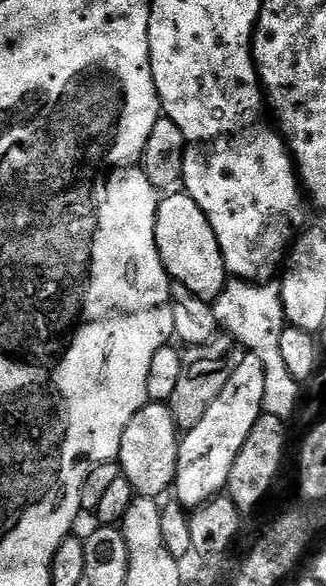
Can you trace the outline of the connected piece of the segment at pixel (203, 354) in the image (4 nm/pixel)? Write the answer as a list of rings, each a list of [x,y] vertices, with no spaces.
[[[218,334],[205,344],[195,344],[184,349],[181,361],[183,374],[179,374],[179,382],[171,393],[168,406],[175,422],[179,426],[192,426],[203,422],[203,414],[211,407],[211,402],[223,394],[223,386],[235,374],[239,362],[247,355],[247,349],[234,336]]]

